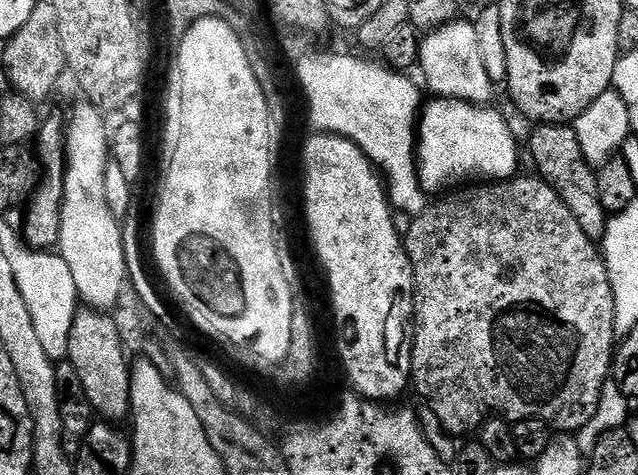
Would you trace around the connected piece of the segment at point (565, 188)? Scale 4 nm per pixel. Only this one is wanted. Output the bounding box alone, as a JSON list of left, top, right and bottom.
[526,123,608,241]

